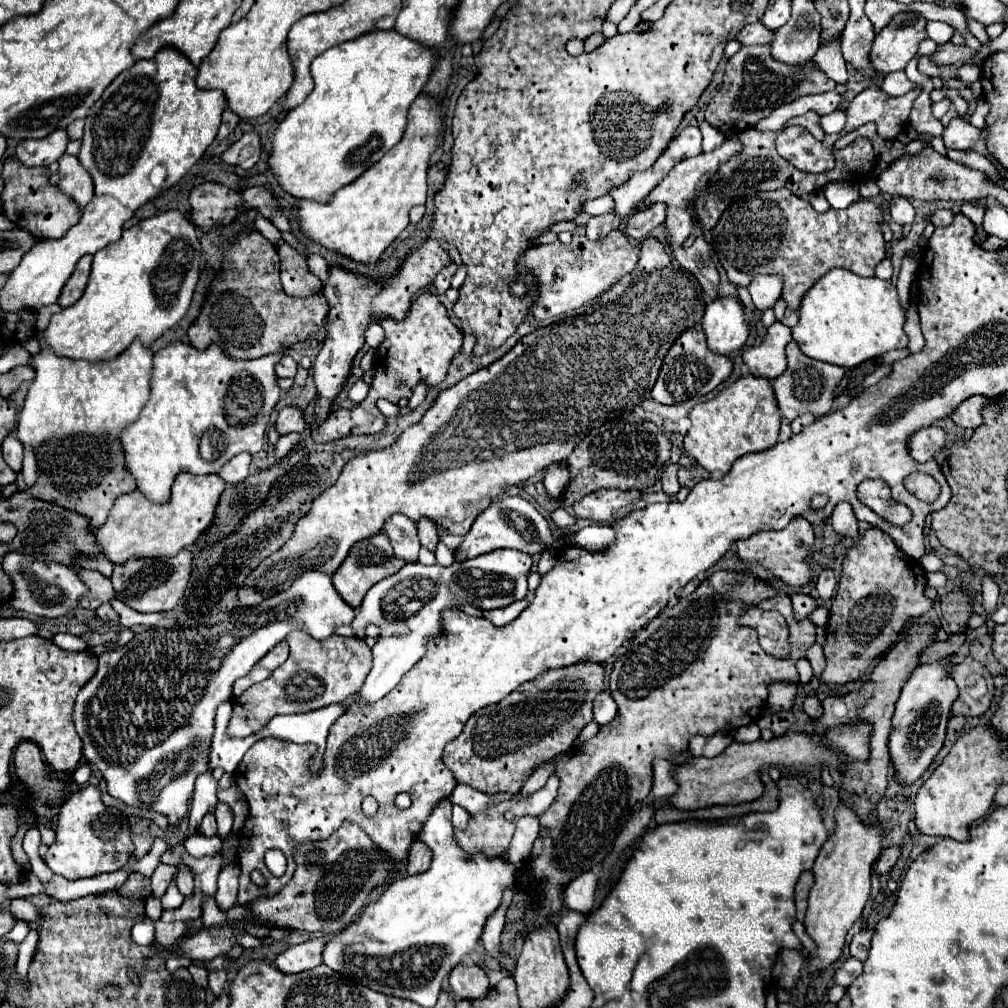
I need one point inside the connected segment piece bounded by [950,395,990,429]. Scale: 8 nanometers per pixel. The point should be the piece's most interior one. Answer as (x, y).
(966, 416)

